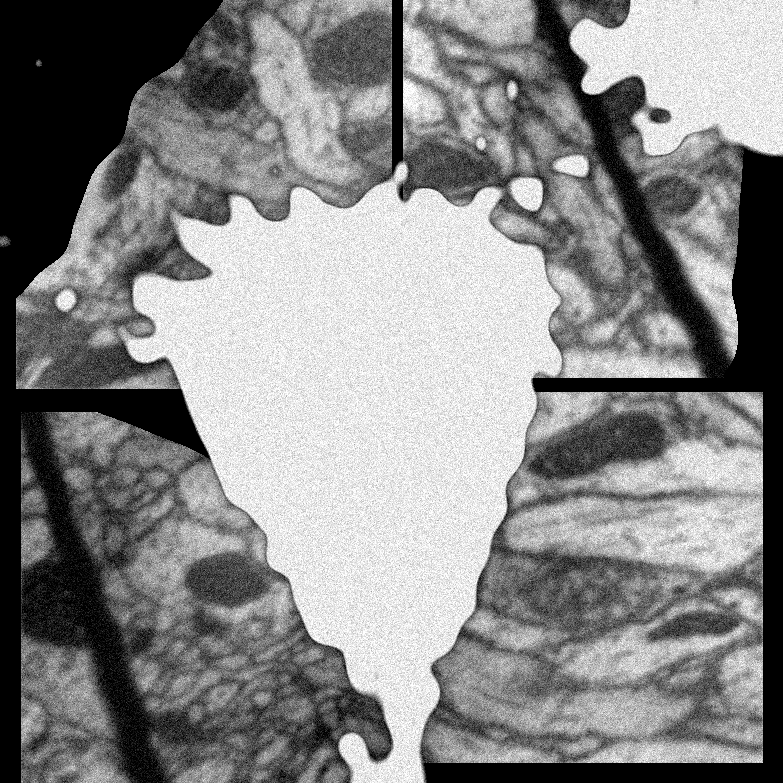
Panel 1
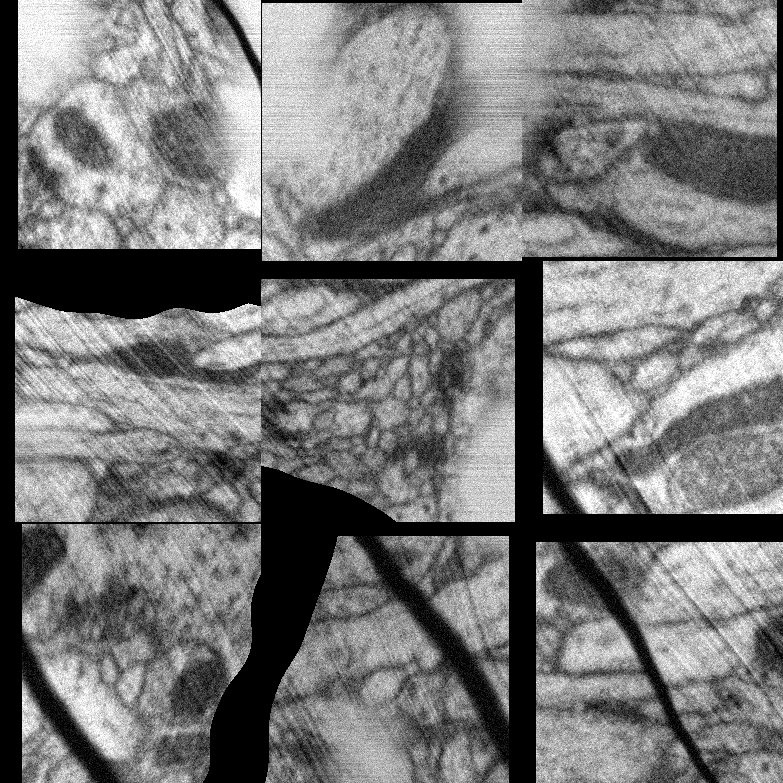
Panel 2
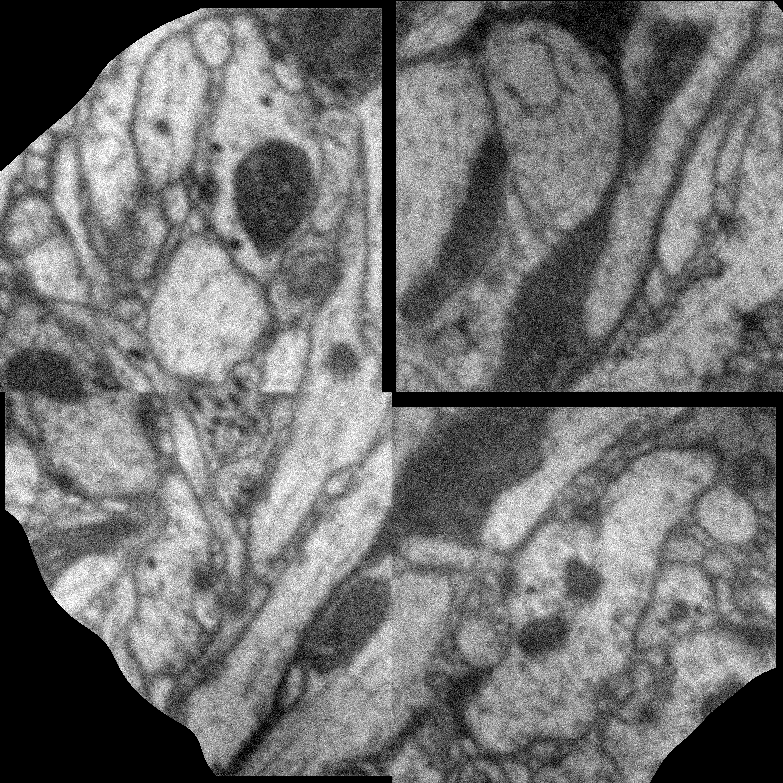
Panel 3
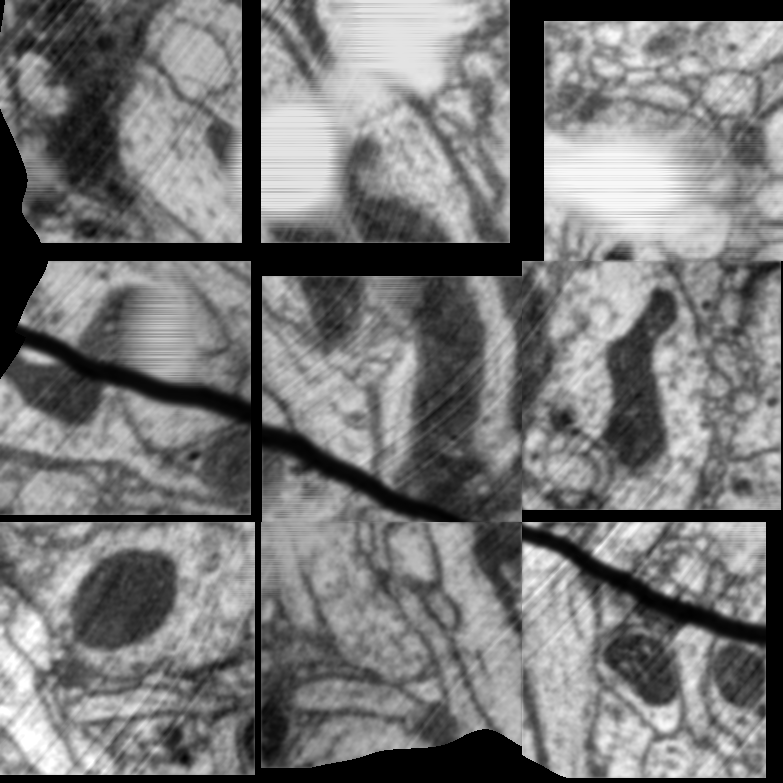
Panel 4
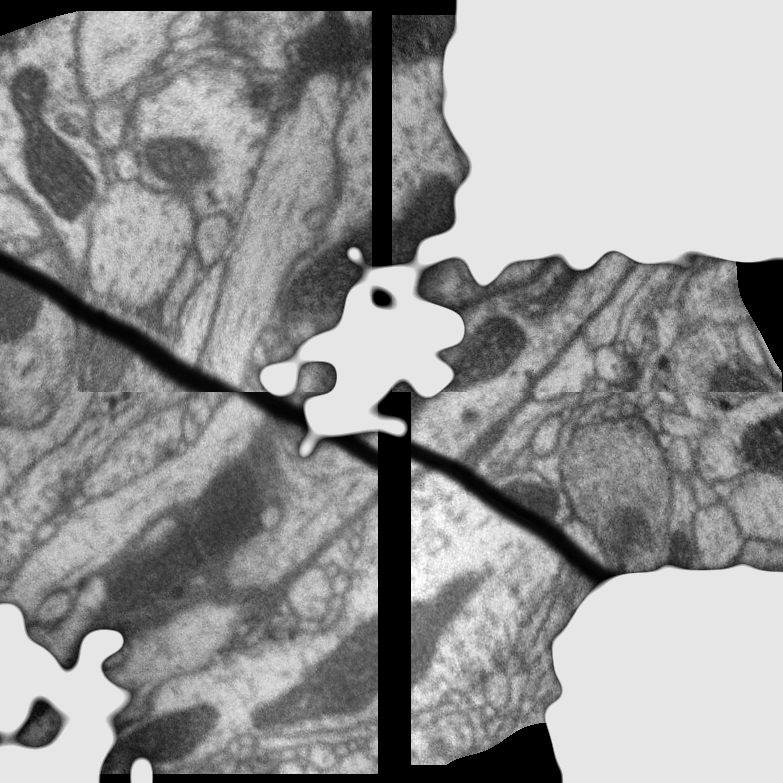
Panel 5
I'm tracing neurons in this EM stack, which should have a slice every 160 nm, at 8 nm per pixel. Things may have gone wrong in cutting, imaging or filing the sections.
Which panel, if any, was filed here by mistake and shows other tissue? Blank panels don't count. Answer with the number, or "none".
none

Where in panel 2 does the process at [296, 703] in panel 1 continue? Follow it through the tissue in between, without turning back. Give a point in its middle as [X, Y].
[391, 413]

